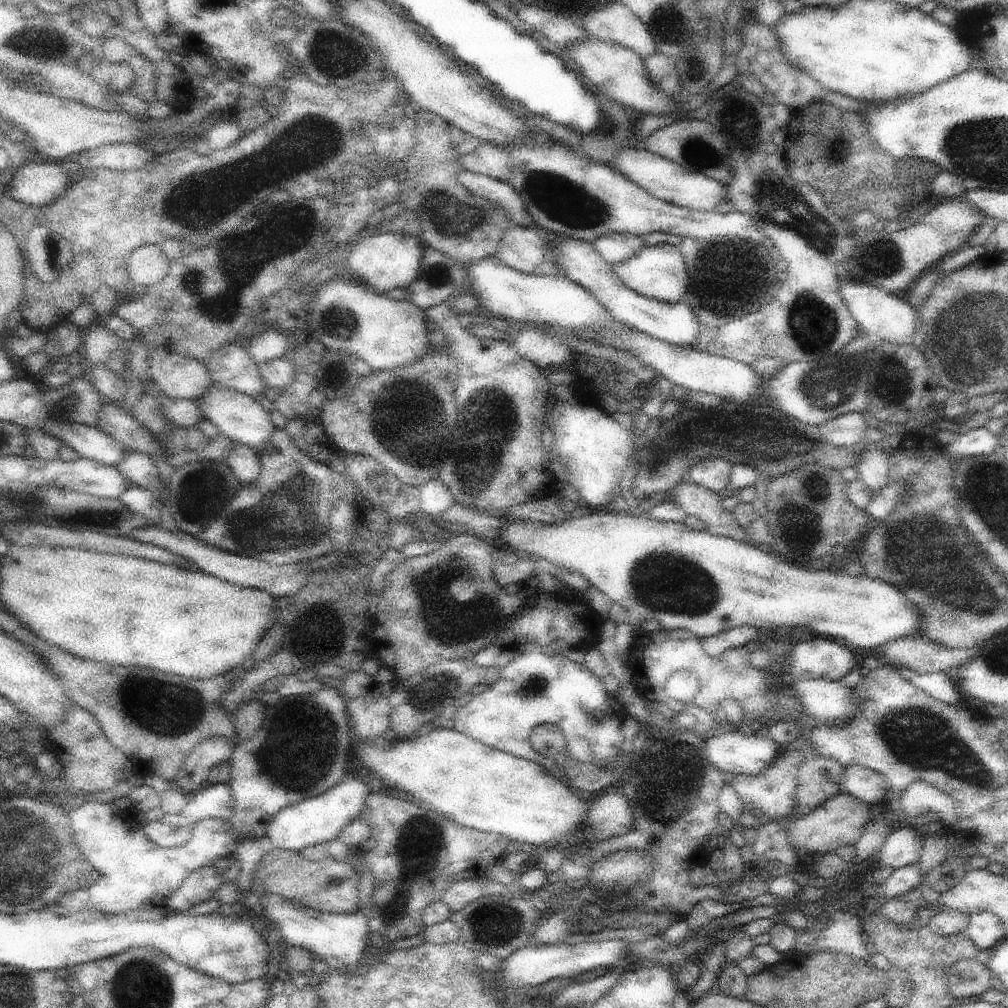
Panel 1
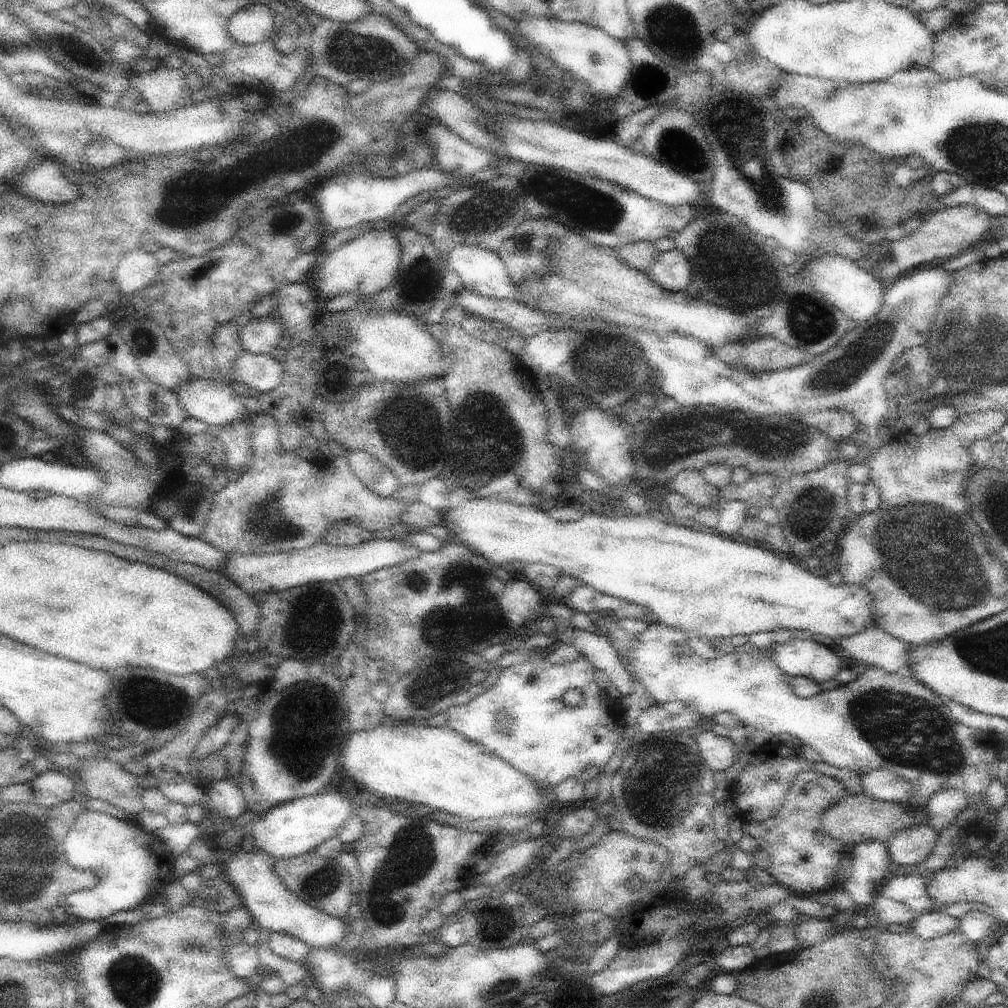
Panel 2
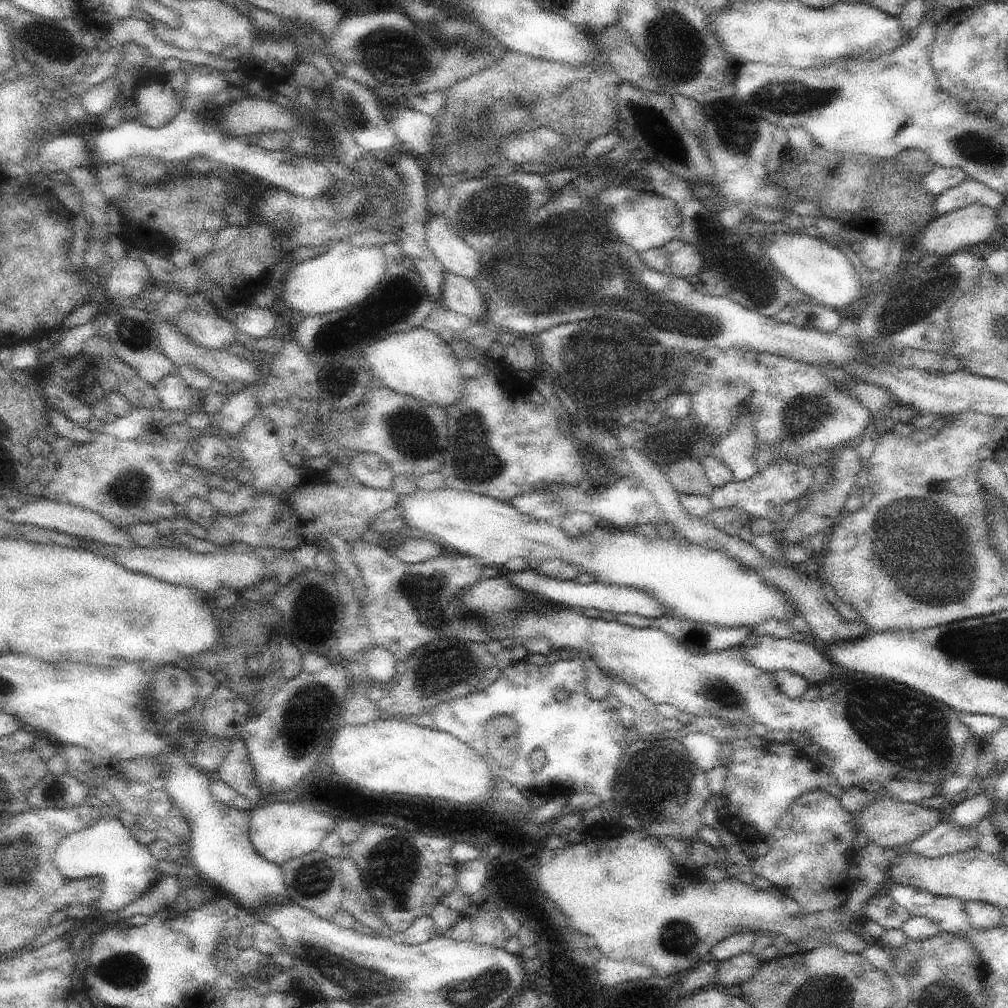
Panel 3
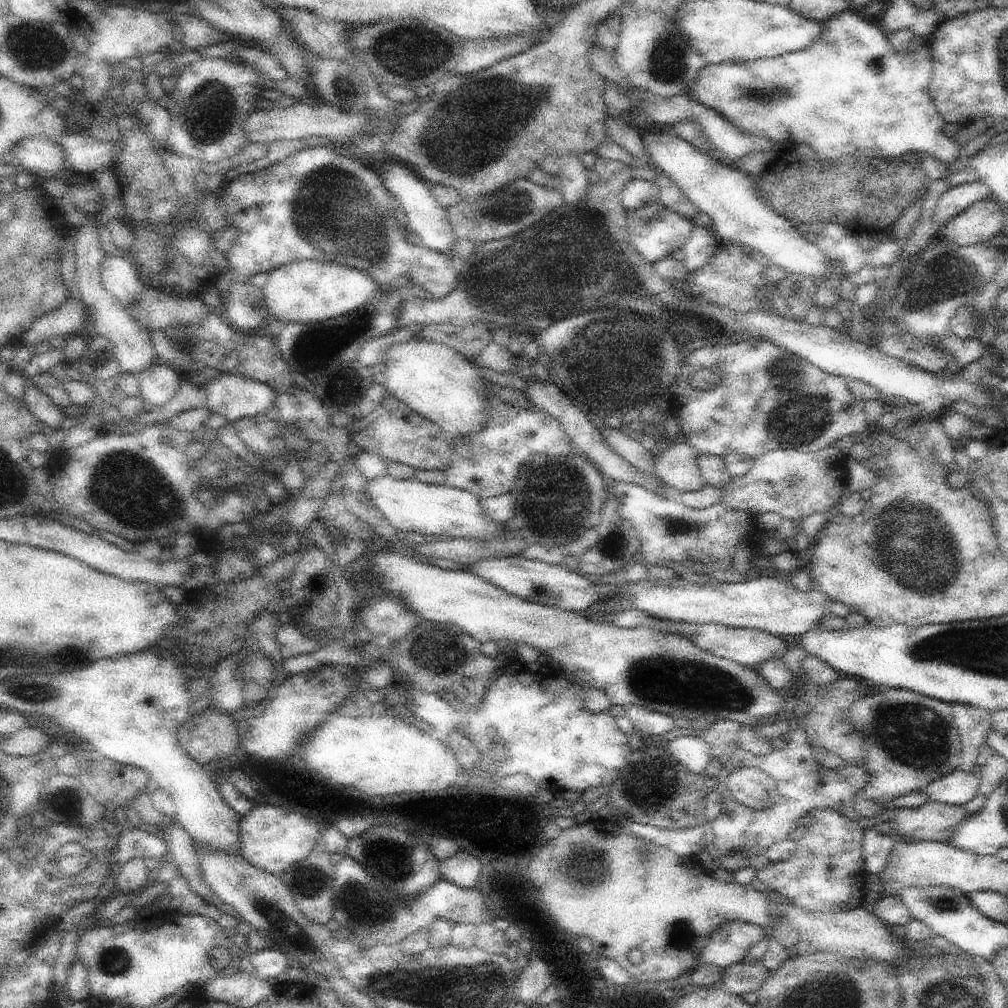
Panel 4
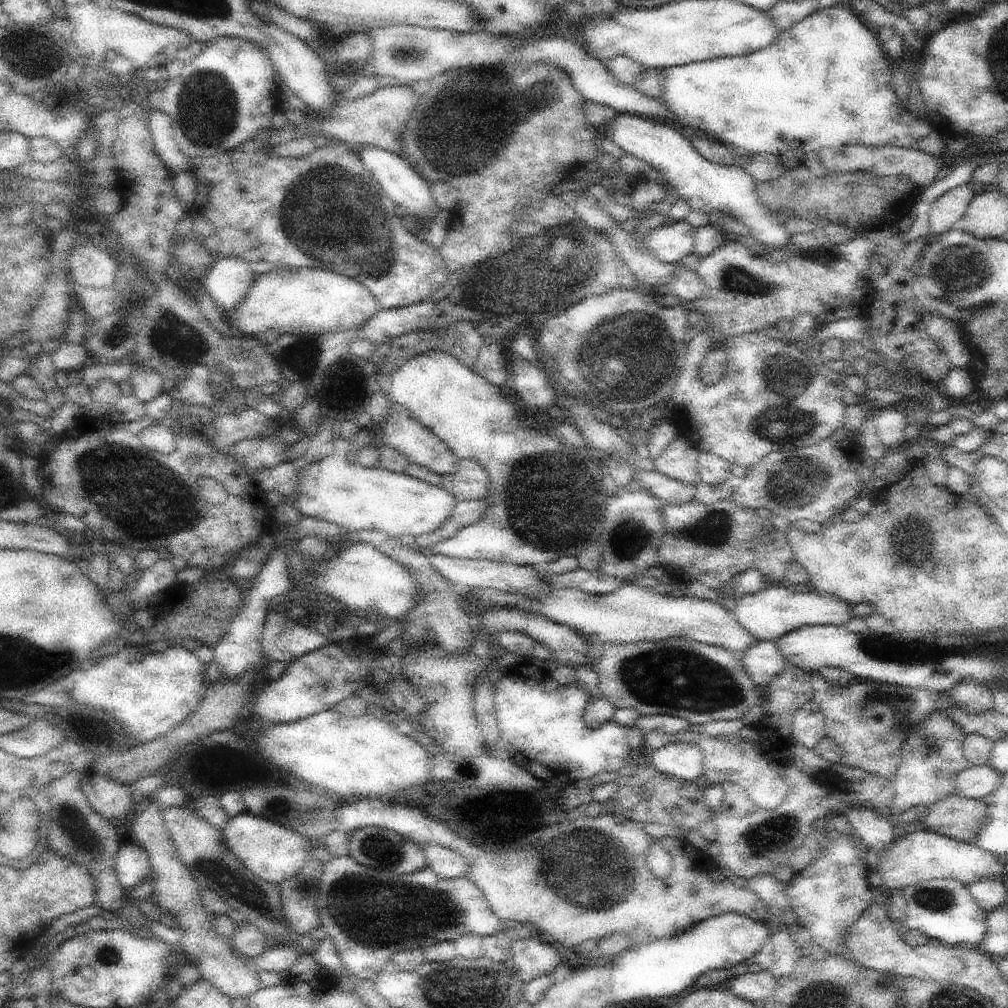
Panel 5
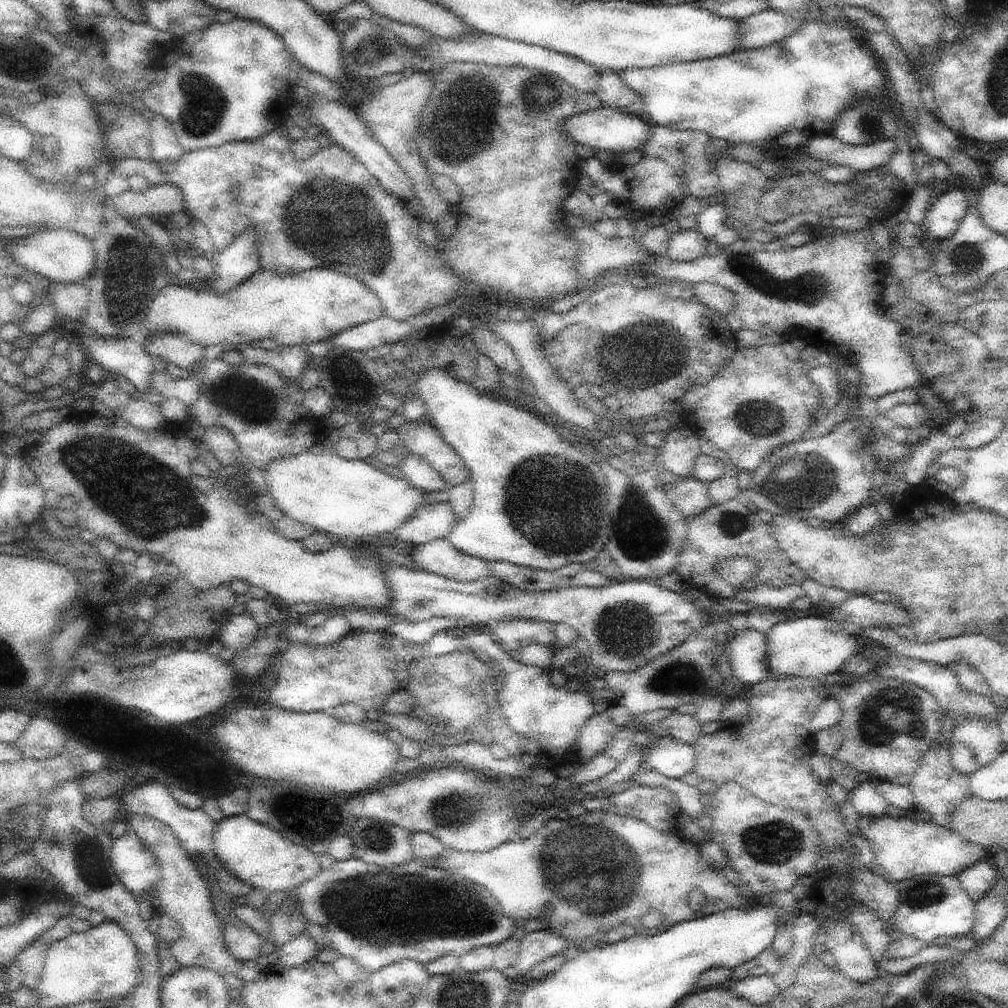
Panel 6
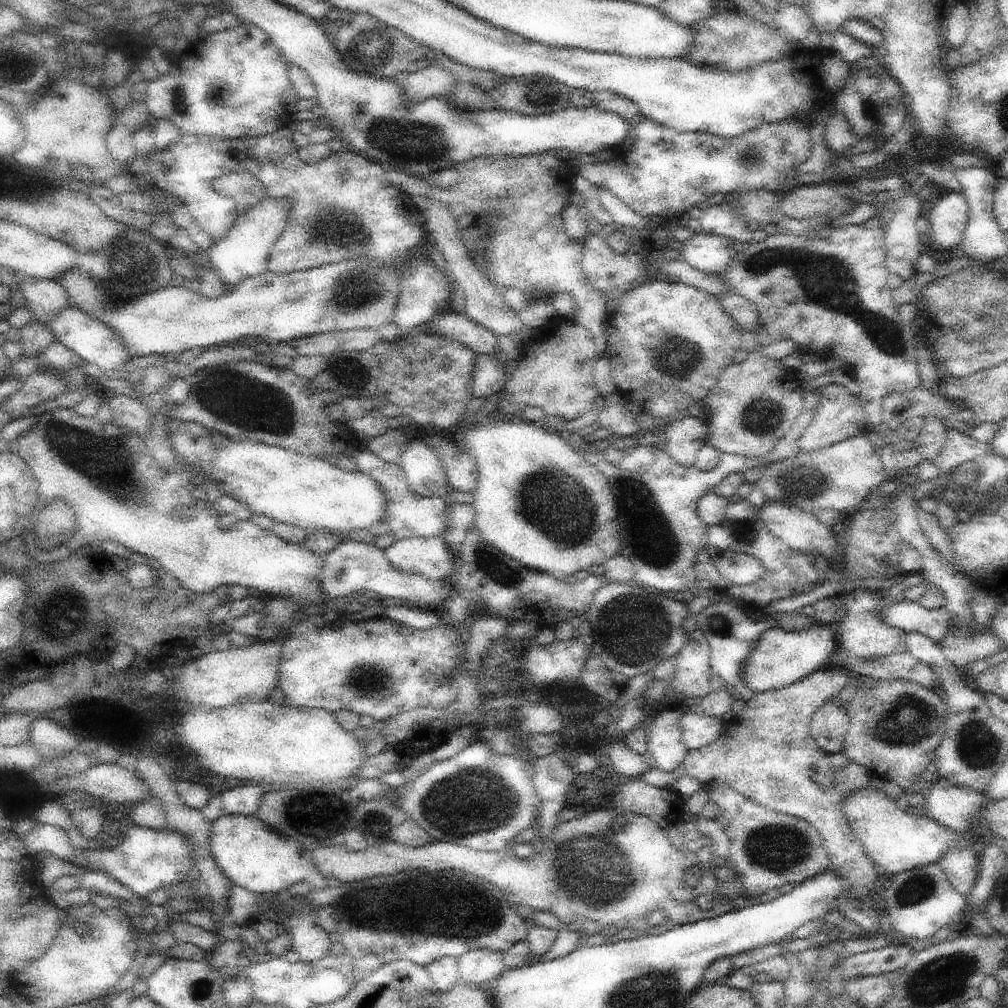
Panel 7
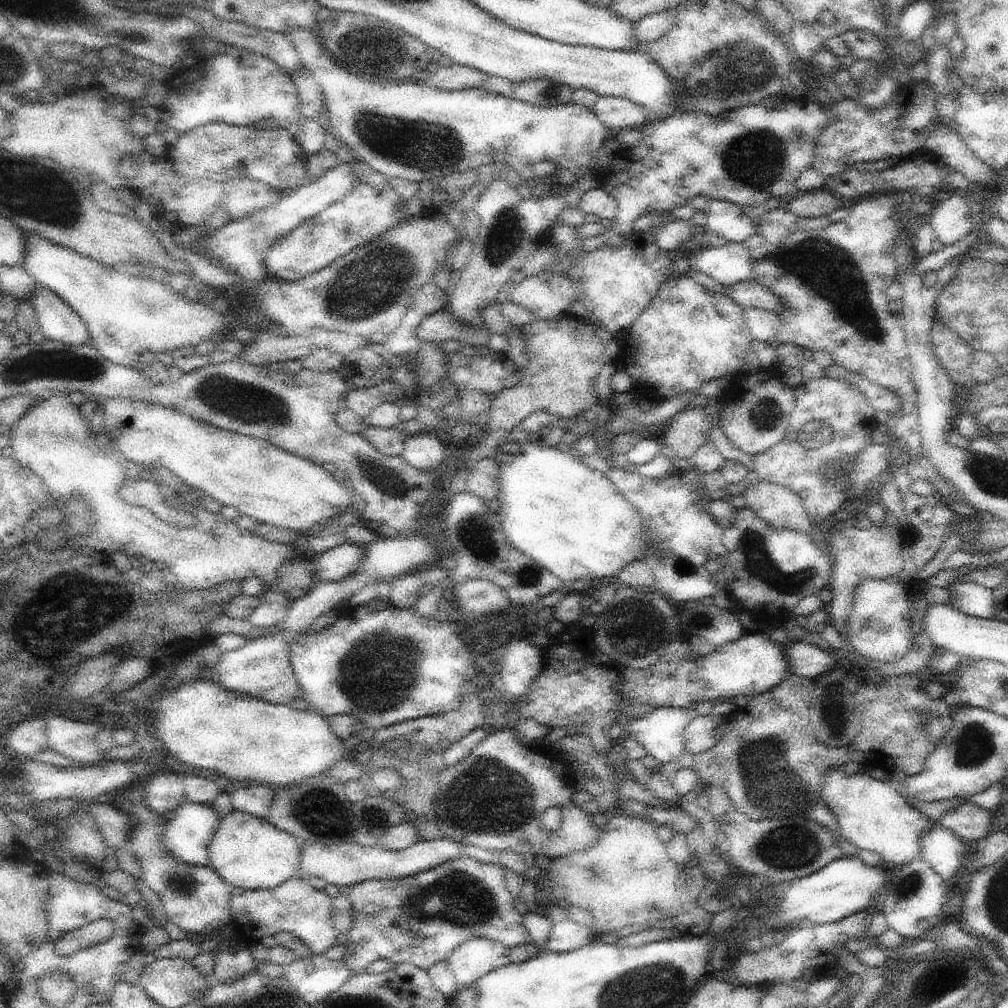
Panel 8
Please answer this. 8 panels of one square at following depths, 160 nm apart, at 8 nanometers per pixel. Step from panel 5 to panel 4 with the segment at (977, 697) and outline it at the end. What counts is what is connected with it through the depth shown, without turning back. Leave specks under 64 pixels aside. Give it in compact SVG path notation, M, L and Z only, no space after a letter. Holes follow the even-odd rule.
M954 703L953 717L962 743L961 771L976 771L975 758L980 747L987 742L991 725L991 712L966 703Z

